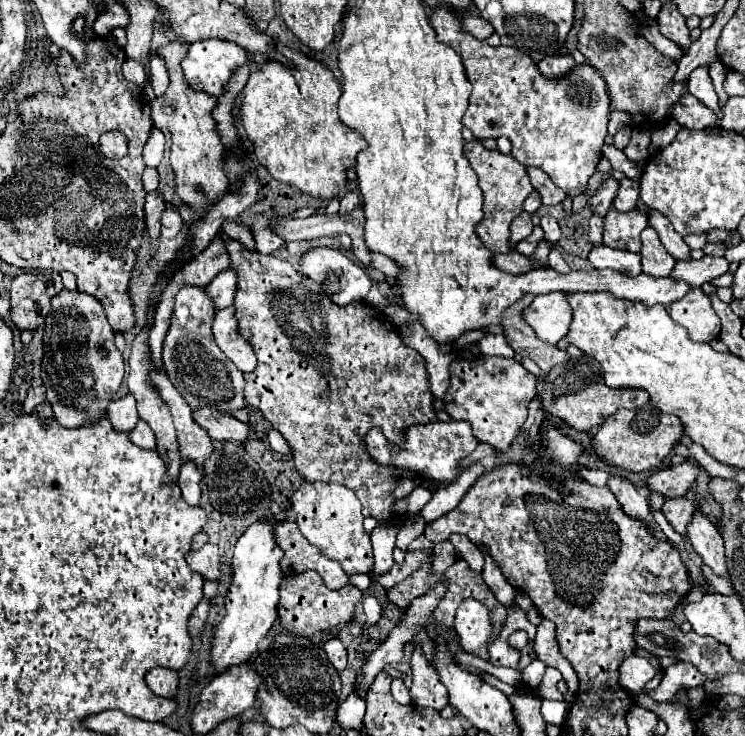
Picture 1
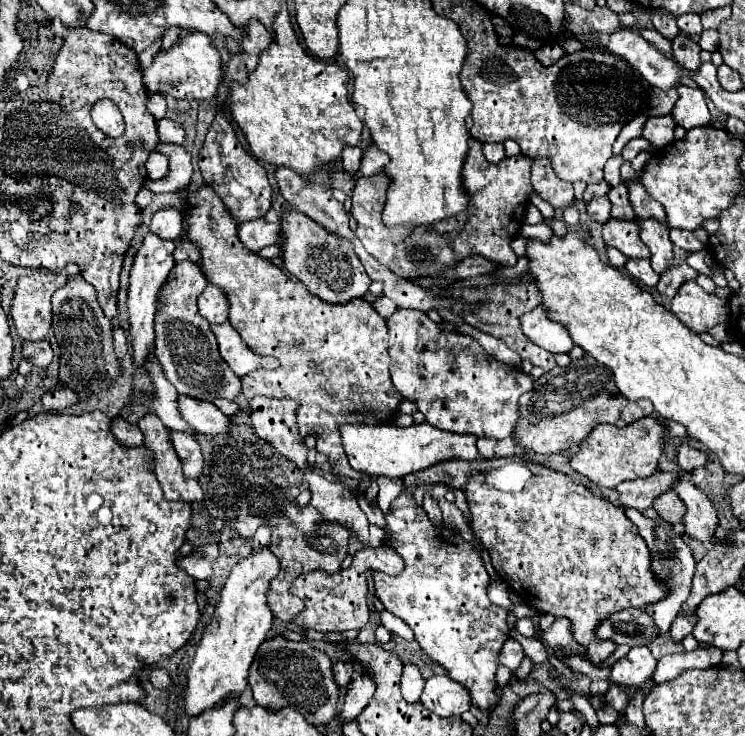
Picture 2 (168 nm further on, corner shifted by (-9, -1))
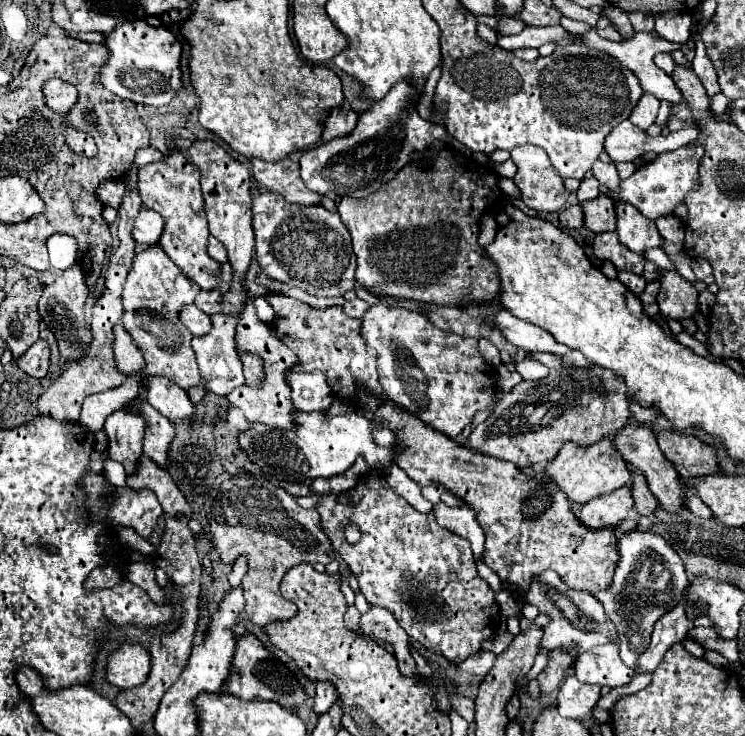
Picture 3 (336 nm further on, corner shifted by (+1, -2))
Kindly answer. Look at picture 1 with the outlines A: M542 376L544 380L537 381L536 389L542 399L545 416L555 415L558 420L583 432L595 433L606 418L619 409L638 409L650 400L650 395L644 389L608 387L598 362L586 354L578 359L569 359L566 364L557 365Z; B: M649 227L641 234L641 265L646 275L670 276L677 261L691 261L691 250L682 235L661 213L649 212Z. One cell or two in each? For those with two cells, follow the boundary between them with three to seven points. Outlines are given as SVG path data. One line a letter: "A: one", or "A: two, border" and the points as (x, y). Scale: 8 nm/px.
A: one
B: two, border (649, 226), (657, 233), (659, 241), (665, 249), (677, 260)

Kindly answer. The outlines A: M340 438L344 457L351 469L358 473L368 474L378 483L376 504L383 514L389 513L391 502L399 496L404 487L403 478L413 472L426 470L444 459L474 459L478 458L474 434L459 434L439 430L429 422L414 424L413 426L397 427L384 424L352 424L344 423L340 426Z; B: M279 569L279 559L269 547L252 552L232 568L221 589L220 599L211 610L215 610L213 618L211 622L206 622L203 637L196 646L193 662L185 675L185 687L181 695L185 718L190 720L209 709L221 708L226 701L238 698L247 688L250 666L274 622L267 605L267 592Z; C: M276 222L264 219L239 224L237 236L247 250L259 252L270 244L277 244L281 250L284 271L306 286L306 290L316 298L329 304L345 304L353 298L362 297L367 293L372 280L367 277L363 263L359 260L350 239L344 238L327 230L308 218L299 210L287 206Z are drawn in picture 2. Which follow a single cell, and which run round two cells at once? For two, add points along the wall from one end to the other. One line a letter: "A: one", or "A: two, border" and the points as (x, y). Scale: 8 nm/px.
A: two, border (375, 478), (378, 475), (402, 478)
B: one
C: two, border (280, 219), (280, 241), (278, 244)

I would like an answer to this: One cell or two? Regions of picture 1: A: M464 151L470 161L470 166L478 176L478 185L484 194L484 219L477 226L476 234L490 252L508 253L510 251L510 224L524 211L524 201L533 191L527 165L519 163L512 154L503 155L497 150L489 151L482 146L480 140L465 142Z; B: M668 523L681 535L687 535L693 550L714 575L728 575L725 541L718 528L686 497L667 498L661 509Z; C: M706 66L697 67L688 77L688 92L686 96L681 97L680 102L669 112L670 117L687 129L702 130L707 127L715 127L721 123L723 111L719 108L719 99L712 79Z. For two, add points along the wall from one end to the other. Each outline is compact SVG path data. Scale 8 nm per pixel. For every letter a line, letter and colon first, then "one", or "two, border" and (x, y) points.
A: one
B: two, border (698, 506), (687, 524), (687, 534)
C: two, border (689, 94), (701, 100), (713, 112), (718, 124)

